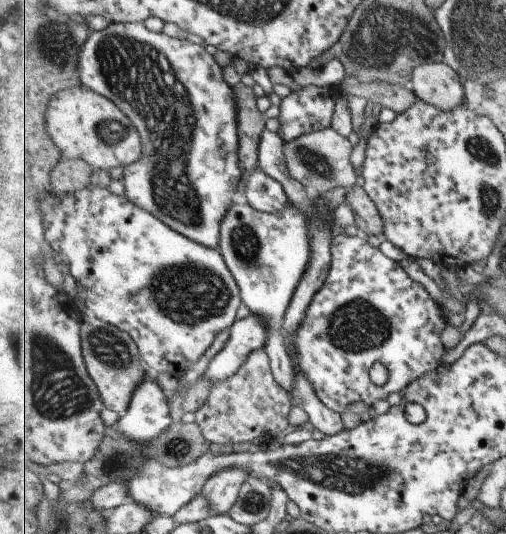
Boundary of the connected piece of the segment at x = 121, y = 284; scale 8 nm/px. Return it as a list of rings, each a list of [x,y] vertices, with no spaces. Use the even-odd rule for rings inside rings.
[[[93,183],[86,186],[84,190],[78,190],[77,193],[68,194],[68,196],[54,194],[52,188],[50,188],[42,196],[39,196],[38,211],[39,216],[34,226],[45,233],[45,238],[51,244],[52,255],[57,255],[66,260],[73,278],[86,288],[87,296],[85,300],[89,312],[103,321],[113,324],[116,328],[128,332],[138,345],[140,354],[148,365],[148,369],[154,374],[171,372],[180,375],[183,370],[190,368],[192,364],[196,364],[208,352],[208,348],[212,346],[212,342],[216,340],[216,336],[220,332],[228,330],[237,321],[236,312],[240,310],[240,304],[243,303],[241,287],[238,286],[237,279],[234,278],[233,271],[230,270],[221,250],[216,250],[212,246],[204,246],[204,244],[196,242],[196,240],[180,234],[180,232],[158,218],[157,215],[132,202],[125,194],[123,196],[113,194],[110,190],[102,188],[102,186],[94,186]]]

